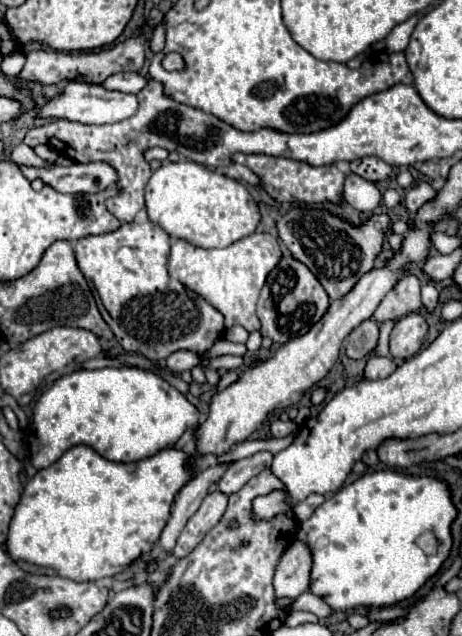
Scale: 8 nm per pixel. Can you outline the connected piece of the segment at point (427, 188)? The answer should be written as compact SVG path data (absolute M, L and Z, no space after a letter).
M418 183L418 185L410 187L410 189L406 189L404 203L406 203L408 211L414 215L414 213L418 213L418 209L420 209L424 203L432 201L436 195L438 195L438 191L436 191L430 183Z

